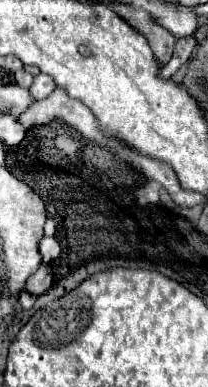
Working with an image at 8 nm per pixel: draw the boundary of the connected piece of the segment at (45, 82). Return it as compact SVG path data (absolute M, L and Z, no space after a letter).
M45 73L37 75L35 81L33 81L33 85L29 87L31 95L33 95L37 101L39 101L39 99L45 99L47 95L51 95L53 89L55 89L55 81L53 81L51 75L45 75Z

